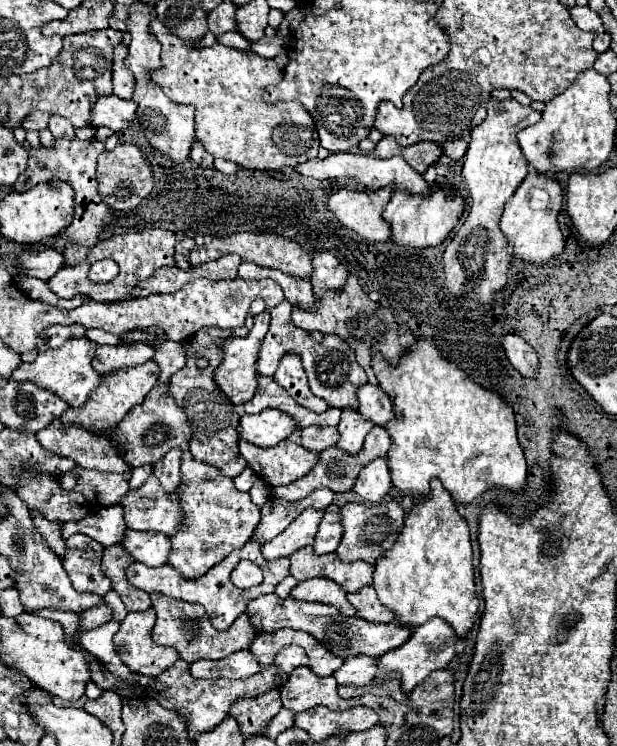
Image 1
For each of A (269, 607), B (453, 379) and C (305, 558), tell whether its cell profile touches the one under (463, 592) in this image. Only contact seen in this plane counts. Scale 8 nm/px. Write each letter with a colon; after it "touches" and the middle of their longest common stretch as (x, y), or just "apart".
A: touches (401, 625)
B: touches (443, 486)
C: touches (372, 574)

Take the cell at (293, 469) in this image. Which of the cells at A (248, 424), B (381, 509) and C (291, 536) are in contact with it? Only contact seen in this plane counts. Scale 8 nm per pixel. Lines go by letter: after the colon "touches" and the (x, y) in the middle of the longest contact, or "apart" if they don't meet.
A: touches (261, 446)
B: apart
C: apart

